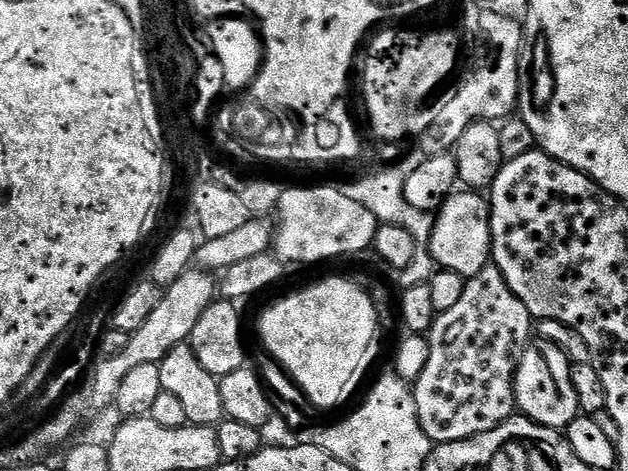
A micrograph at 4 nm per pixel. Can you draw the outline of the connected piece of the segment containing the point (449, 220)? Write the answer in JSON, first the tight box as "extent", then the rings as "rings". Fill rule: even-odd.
{"extent":[428,189,491,277],"rings":[[[458,189],[446,196],[433,216],[434,227],[430,230],[428,250],[432,258],[438,262],[439,268],[455,271],[463,277],[480,273],[491,262],[490,253],[490,204],[485,194],[474,189]]]}

